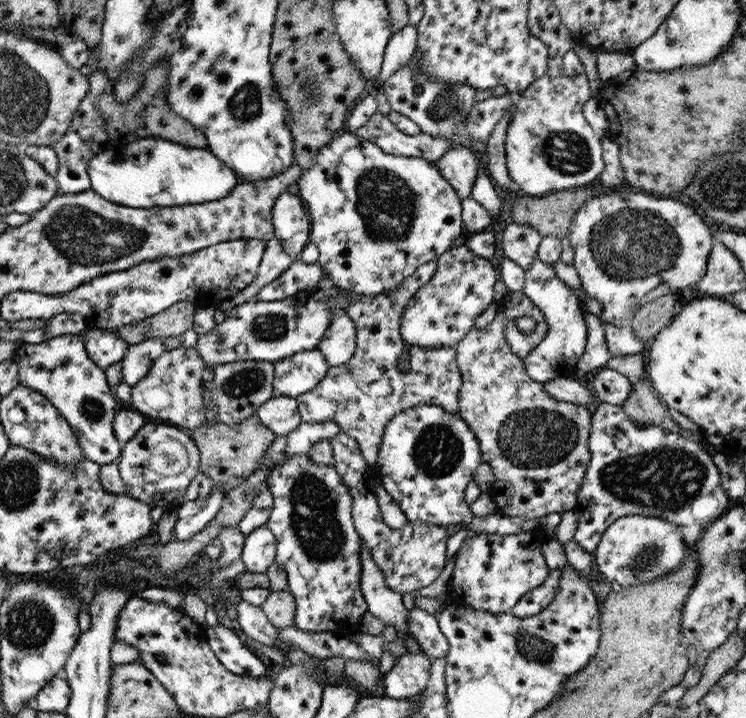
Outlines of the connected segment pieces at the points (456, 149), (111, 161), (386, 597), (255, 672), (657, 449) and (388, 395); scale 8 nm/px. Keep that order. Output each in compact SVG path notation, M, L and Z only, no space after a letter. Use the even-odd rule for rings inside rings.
M456 145L434 163L441 177L455 190L457 198L464 199L470 196L479 166L479 153Z
M159 137L143 138L125 146L105 148L87 162L86 173L90 188L99 197L119 206L151 208L153 206L183 206L211 202L227 196L227 192L240 181L239 177L208 151L191 148Z
M360 540L361 568L360 589L366 602L366 610L383 623L385 628L393 628L396 640L407 646L407 653L422 654L421 645L409 635L407 629L407 609L403 607L402 595L387 588L387 582L383 582L383 570L375 566L375 560L371 560L371 554L366 545Z
M217 623L205 629L207 646L215 654L215 658L223 666L237 675L249 675L251 677L263 677L267 675L269 668L253 654L239 636L223 624Z
M598 402L592 406L591 414L587 440L590 460L577 491L577 502L572 508L578 516L572 539L583 550L593 553L607 526L616 518L629 514L661 518L665 522L673 522L679 526L687 526L687 524L706 526L728 510L729 497L720 485L719 470L699 442L683 438L677 432L661 430L659 426L653 424L635 424L623 413L621 405Z
M436 259L421 264L413 274L407 276L398 285L394 292L382 292L371 296L361 295L360 298L358 296L348 296L349 299L354 298L354 300L348 302L344 312L354 325L355 353L351 355L349 361L343 363L340 367L329 367L325 376L313 390L300 394L294 399L301 421L305 423L325 420L335 421L339 425L341 433L345 433L357 442L359 451L361 451L361 458L367 463L367 466L376 464L377 449L379 449L379 441L381 441L381 435L383 435L383 427L387 426L387 421L401 410L419 404L431 404L432 406L439 406L449 414L457 411L461 379L455 360L455 350L451 347L440 347L432 350L424 350L417 346L403 347L399 337L401 314L406 308L407 302L420 286L431 279L435 267ZM402 350L405 350L405 356L407 356L407 368L405 370L397 369L397 362L399 362Z

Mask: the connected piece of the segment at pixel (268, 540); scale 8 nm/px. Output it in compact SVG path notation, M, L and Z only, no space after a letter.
M263 524L245 535L241 546L244 571L264 573L275 558L275 542L271 531Z

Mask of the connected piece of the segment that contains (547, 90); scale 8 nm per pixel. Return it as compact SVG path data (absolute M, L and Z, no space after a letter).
M543 74L531 82L531 84L525 90L522 90L517 94L513 114L511 114L511 118L509 118L506 128L506 135L504 138L505 166L507 174L515 189L521 190L523 194L529 196L539 197L541 195L551 193L552 191L567 191L577 189L579 187L592 185L596 182L599 173L603 170L604 164L601 156L600 139L597 138L595 132L591 130L591 126L585 122L585 118L583 118L583 110L581 110L581 105L583 105L585 100L589 99L589 97L591 97L591 92L589 92L587 77L585 77L584 74L575 75L574 77L565 75L549 77L546 74Z

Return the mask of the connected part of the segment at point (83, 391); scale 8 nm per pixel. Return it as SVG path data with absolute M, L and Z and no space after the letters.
M65 334L39 344L21 343L13 359L18 382L43 396L67 421L85 459L98 465L117 461L121 444L113 435L114 393L107 385L104 370L87 356L77 335Z

